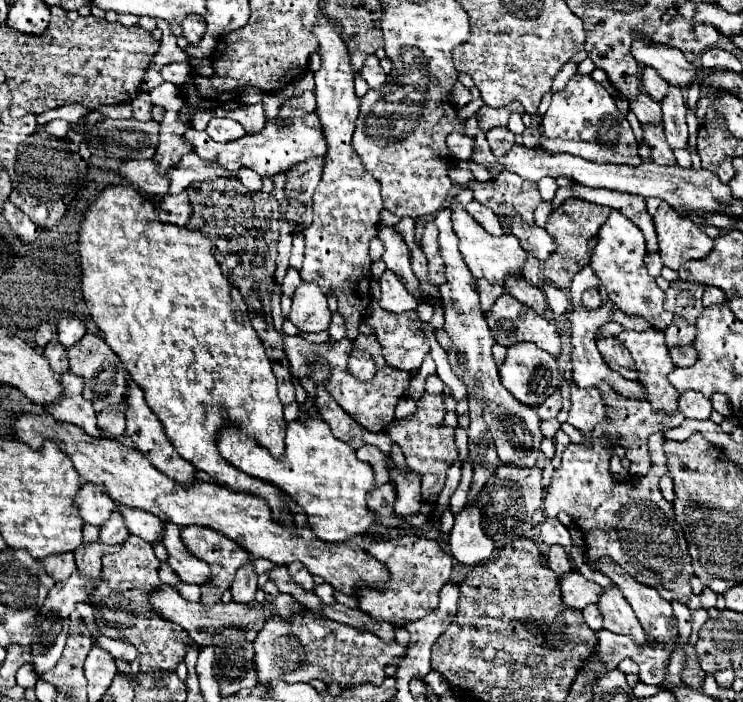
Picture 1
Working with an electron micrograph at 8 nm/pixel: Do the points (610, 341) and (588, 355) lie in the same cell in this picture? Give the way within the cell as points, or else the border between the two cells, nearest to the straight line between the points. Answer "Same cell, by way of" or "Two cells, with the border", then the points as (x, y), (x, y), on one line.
Two cells, with the border (596, 340), (596, 347), (599, 349), (607, 366), (623, 375), (626, 380), (637, 381)

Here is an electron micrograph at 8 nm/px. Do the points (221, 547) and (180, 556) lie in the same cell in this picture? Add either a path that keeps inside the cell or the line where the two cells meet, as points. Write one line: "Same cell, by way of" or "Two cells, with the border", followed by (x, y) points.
Two cells, with the border (181, 528), (181, 540), (189, 549), (189, 552), (210, 564), (213, 573), (213, 579), (210, 584)

